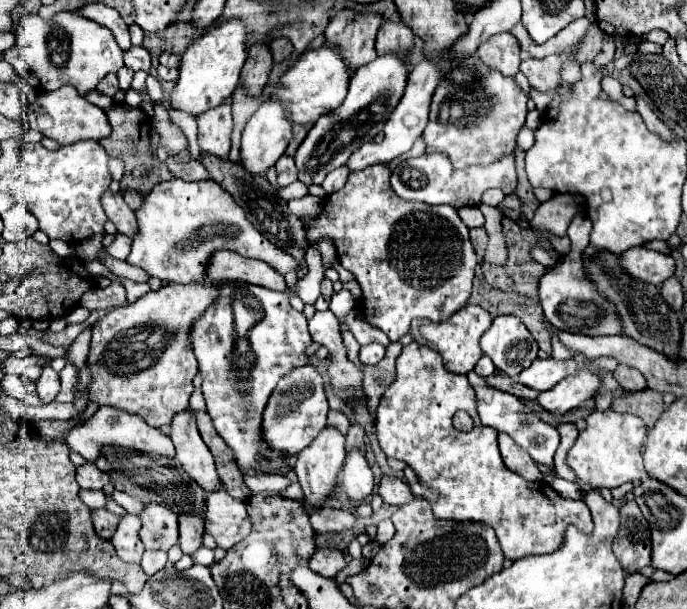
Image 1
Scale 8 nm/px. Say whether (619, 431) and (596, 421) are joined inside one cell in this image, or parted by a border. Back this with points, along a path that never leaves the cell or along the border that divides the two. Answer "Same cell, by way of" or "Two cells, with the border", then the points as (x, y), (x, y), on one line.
Same cell, by way of (608, 428)

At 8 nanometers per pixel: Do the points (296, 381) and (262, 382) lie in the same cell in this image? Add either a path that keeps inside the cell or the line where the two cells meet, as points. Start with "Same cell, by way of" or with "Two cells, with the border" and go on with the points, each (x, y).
Two cells, with the border (263, 437), (260, 431), (262, 413), (277, 382), (283, 379), (283, 376), (290, 373), (291, 370), (308, 363)

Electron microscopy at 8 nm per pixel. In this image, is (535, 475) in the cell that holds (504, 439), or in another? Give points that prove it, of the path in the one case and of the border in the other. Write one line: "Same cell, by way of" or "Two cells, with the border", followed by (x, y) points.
Same cell, by way of (517, 460)

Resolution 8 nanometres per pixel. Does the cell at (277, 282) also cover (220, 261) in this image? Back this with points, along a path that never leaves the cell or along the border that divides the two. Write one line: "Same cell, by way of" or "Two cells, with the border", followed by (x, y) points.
Same cell, by way of (249, 269)

